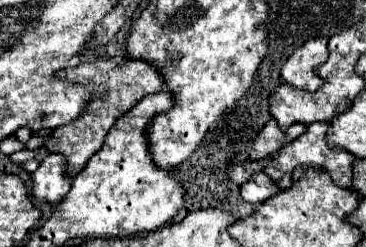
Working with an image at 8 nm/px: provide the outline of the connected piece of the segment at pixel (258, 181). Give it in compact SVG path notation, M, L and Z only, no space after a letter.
M262 172L254 174L248 182L244 182L240 186L240 196L246 202L250 202L252 206L258 206L260 202L268 200L270 194L276 194L276 192L280 192L280 188L266 174L262 174Z

